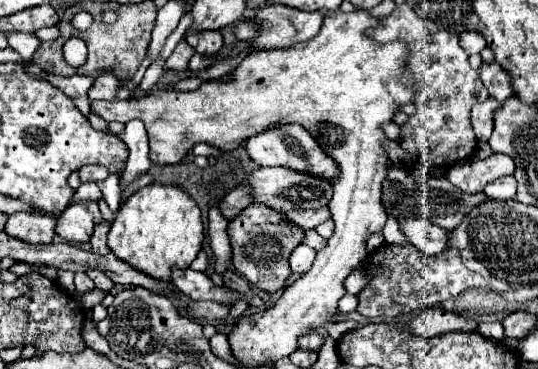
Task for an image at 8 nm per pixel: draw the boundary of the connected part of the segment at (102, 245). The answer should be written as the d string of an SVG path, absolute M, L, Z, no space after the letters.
M100 221L100 223L94 227L92 239L90 239L94 253L100 253L100 255L110 253L110 247L108 247L108 243L106 243L106 233L108 233L108 229L110 229L110 223L108 223L108 221Z

